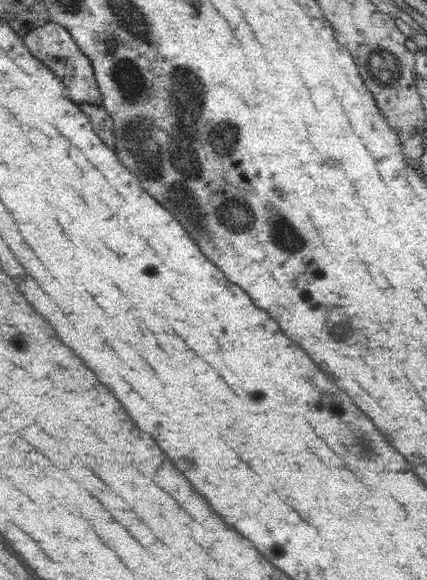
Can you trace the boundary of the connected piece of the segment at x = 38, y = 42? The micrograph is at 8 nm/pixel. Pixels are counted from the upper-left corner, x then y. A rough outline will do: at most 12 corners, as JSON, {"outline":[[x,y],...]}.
{"outline":[[49,20],[23,39],[69,90],[102,105],[90,59]]}

